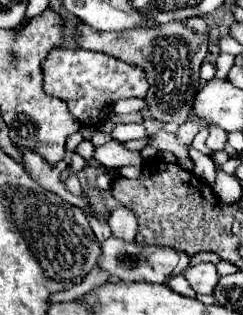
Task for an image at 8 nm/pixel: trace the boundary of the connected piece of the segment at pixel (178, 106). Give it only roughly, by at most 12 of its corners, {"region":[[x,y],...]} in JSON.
{"region":[[174,21],[80,47],[140,65],[158,121],[188,121],[208,39]]}

